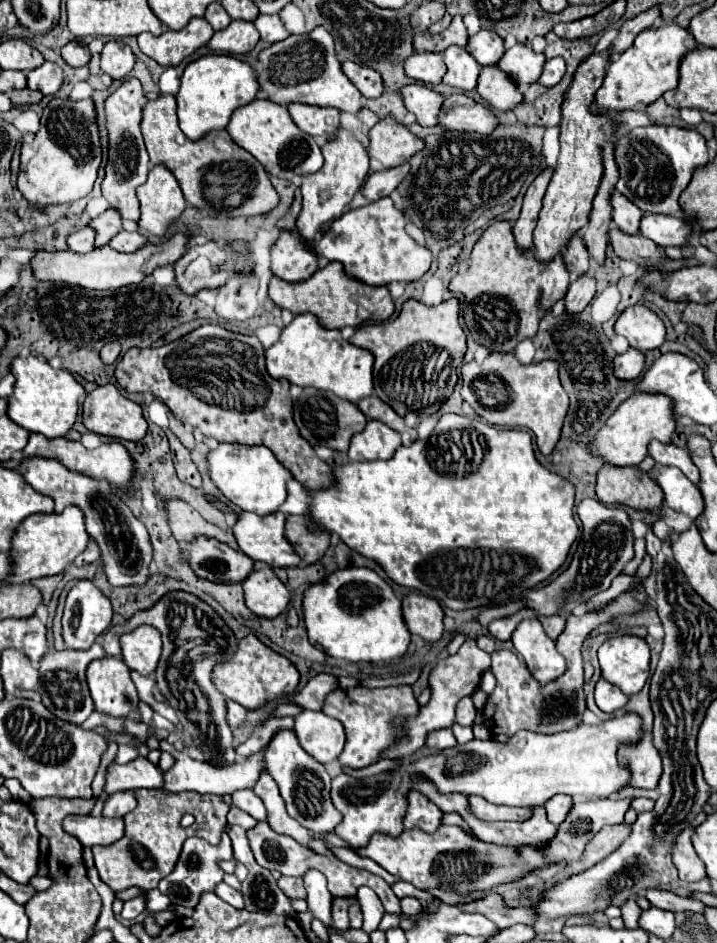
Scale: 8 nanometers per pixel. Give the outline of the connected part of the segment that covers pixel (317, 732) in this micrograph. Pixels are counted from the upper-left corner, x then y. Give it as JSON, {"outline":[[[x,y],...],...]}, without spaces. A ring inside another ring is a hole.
{"outline":[[[303,710],[295,716],[293,732],[301,748],[317,762],[327,764],[335,760],[345,746],[345,730],[341,722],[325,716],[323,712]]]}

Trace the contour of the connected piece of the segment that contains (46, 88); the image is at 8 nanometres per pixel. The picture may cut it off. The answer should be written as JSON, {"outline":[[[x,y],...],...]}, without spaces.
{"outline":[[[43,62],[39,68],[27,74],[27,86],[31,90],[39,90],[43,96],[55,94],[63,84],[63,72],[53,62]]]}

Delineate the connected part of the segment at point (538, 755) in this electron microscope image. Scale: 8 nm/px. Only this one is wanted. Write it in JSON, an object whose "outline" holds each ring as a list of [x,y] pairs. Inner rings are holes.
{"outline":[[[619,714],[597,726],[581,724],[569,732],[559,734],[533,734],[527,730],[517,732],[505,744],[495,740],[471,740],[455,748],[447,748],[435,756],[423,756],[417,760],[415,776],[425,778],[435,784],[441,794],[477,794],[493,804],[507,806],[543,806],[555,794],[567,796],[587,796],[587,798],[609,798],[613,792],[623,788],[629,782],[629,770],[621,768],[617,762],[619,742],[635,742],[641,736],[641,718],[637,714]]]}

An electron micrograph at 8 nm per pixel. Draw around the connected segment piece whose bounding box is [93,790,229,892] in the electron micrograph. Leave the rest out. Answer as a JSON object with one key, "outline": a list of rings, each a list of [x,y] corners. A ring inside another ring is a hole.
{"outline":[[[137,790],[135,798],[137,798],[135,812],[129,812],[125,816],[125,836],[111,846],[93,846],[95,868],[99,872],[99,878],[114,892],[131,887],[139,887],[149,891],[157,887],[158,881],[173,871],[179,854],[181,854],[181,846],[189,836],[201,836],[209,844],[221,842],[221,834],[227,826],[227,812],[229,812],[229,806],[223,802],[221,796],[215,796],[215,794],[201,794],[199,796],[199,794],[189,794],[189,792],[161,794],[161,790]],[[187,812],[195,816],[195,822],[189,828],[183,828],[181,816]]]}

